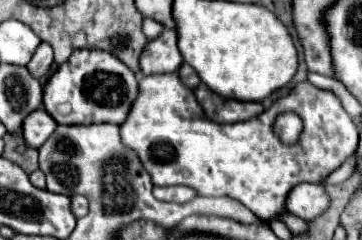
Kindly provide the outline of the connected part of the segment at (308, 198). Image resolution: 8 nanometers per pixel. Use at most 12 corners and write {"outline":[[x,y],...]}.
{"outline":[[301,183],[287,211],[313,221],[329,209],[323,185]]}

